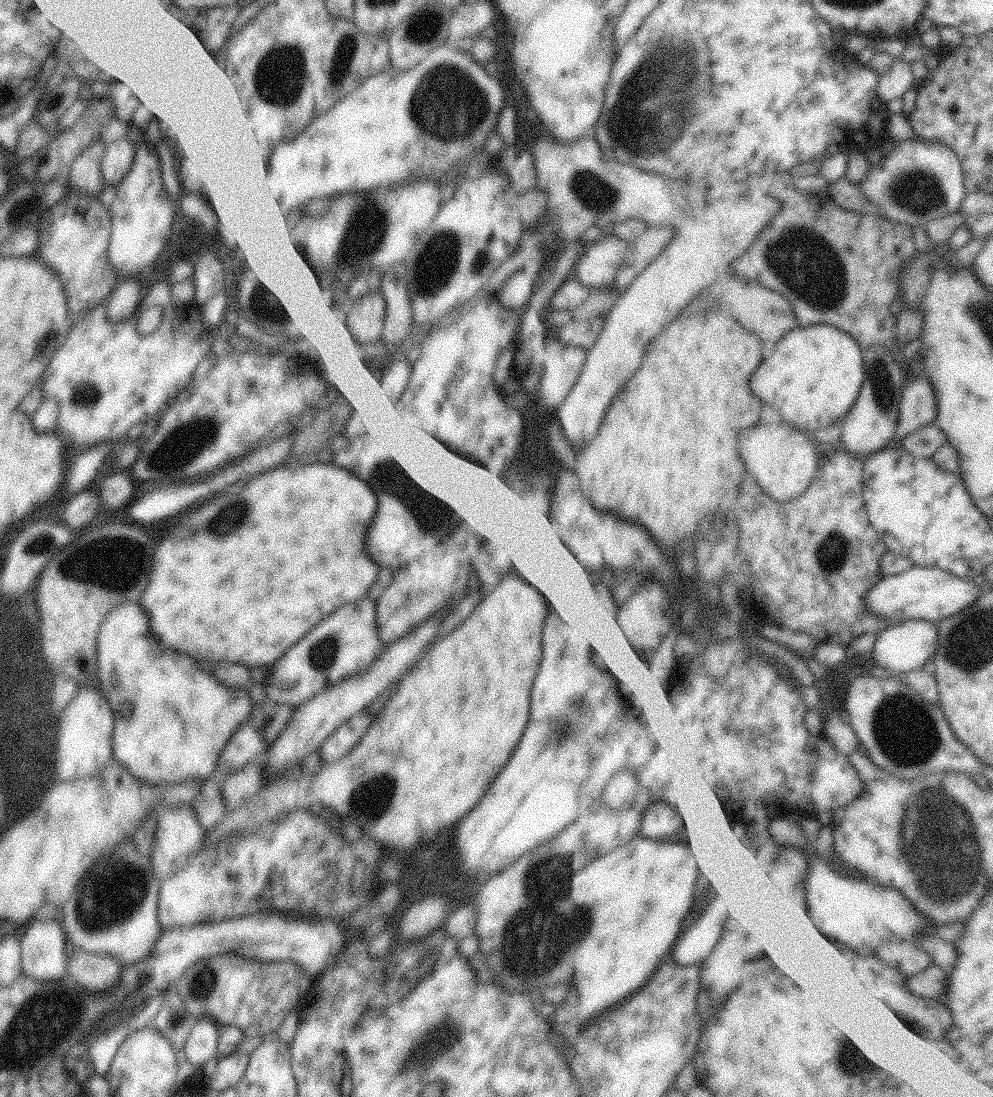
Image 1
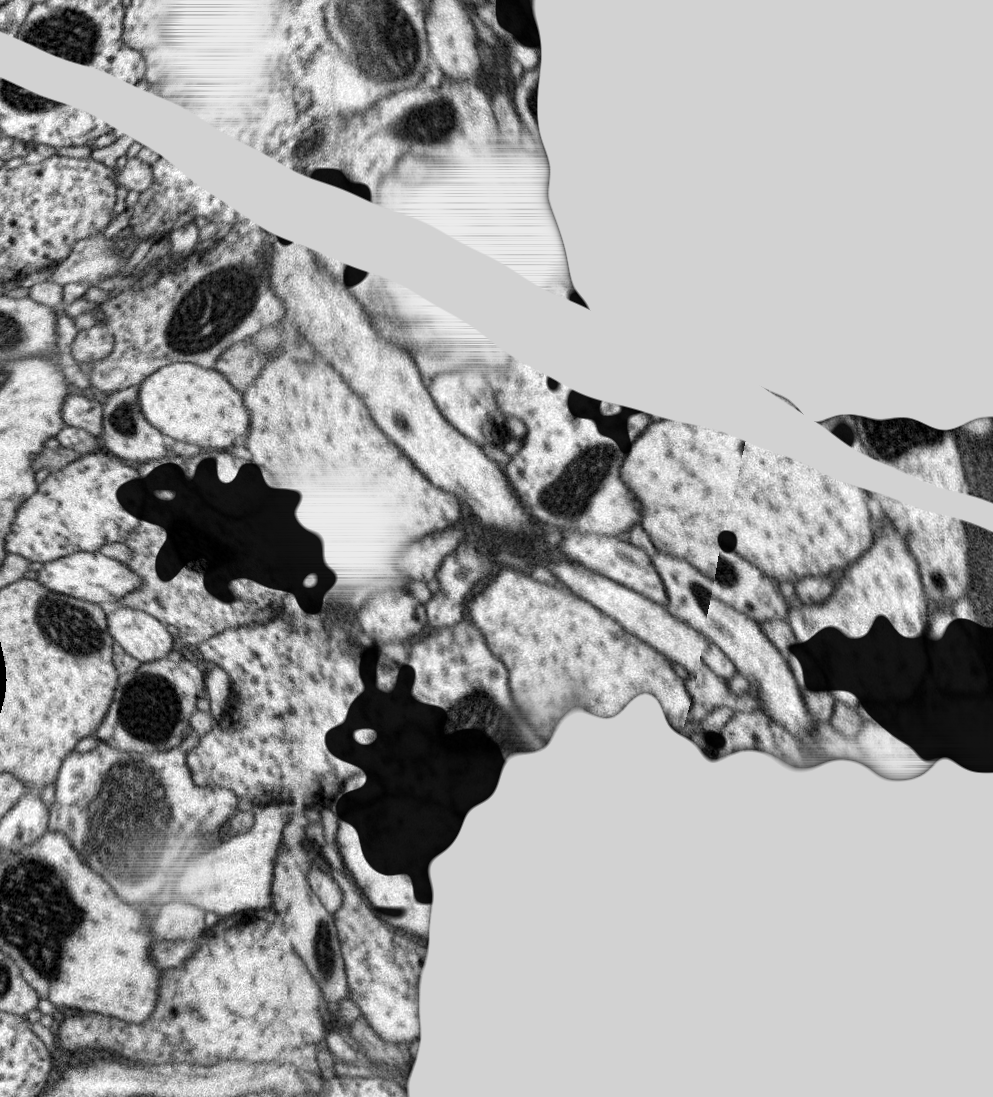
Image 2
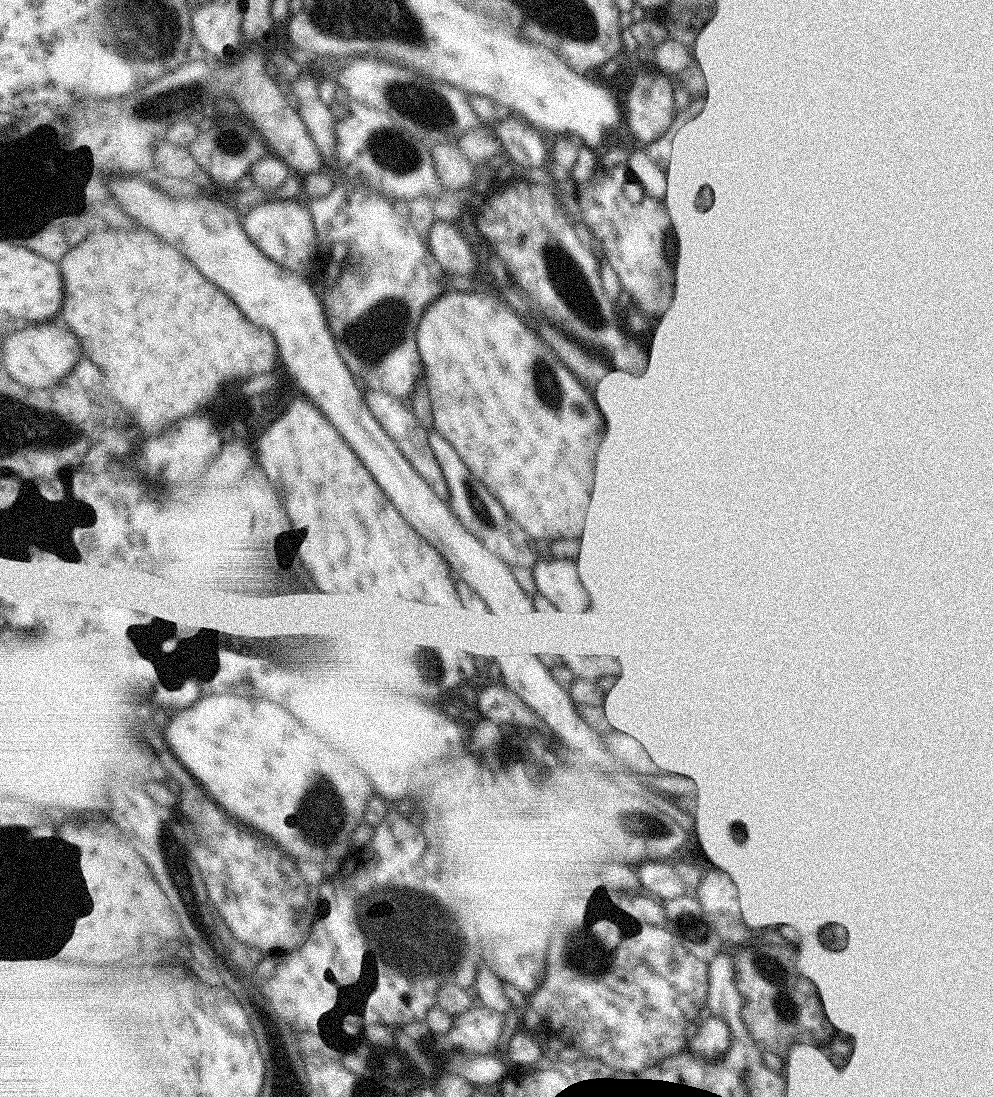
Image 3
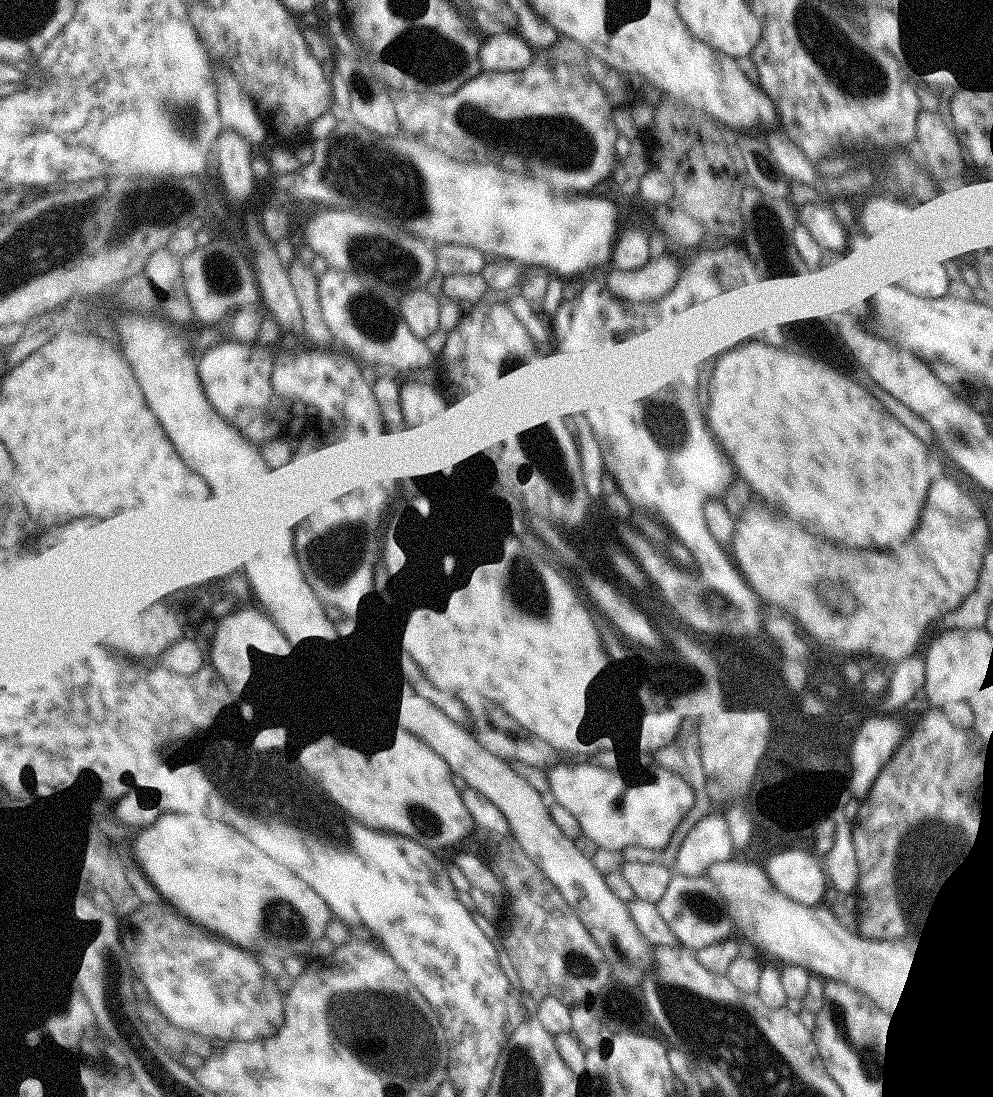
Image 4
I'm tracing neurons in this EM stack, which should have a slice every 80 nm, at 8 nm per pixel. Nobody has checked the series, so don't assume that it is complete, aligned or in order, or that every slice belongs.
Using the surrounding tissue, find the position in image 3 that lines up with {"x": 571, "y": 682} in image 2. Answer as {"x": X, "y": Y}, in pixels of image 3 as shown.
{"x": 355, "y": 561}

